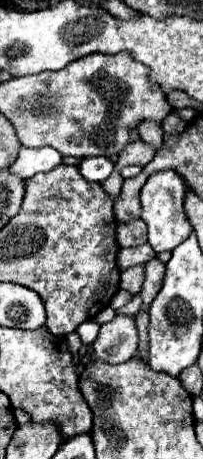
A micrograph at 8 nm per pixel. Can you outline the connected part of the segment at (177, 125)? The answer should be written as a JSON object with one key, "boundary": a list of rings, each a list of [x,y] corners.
{"boundary":[[[171,113],[171,115],[161,123],[161,127],[163,127],[163,131],[165,131],[167,135],[181,135],[181,133],[185,131],[187,123],[185,123],[177,113]]]}

